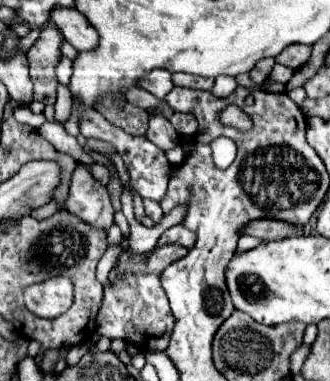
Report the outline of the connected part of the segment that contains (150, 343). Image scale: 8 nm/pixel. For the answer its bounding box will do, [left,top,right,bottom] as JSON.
[98,245,188,352]

